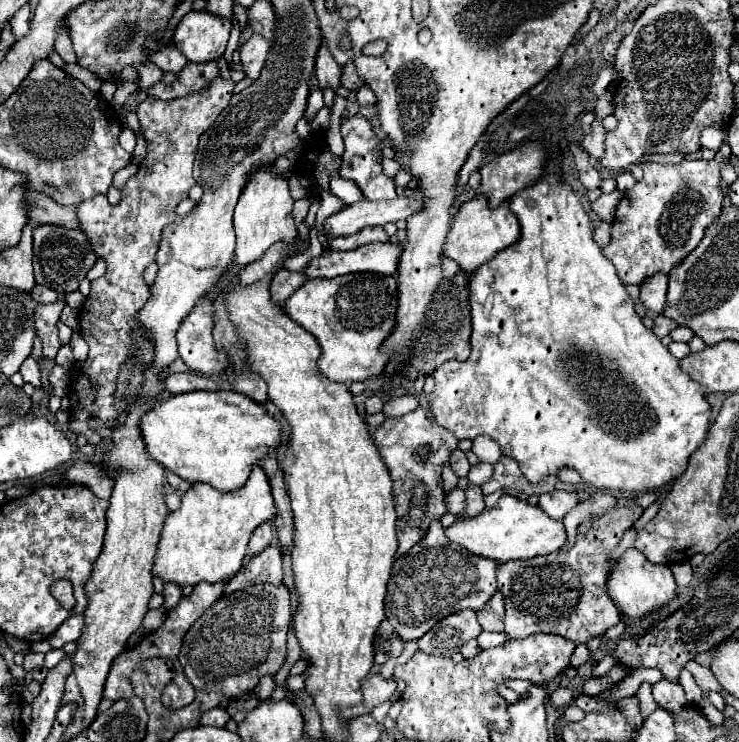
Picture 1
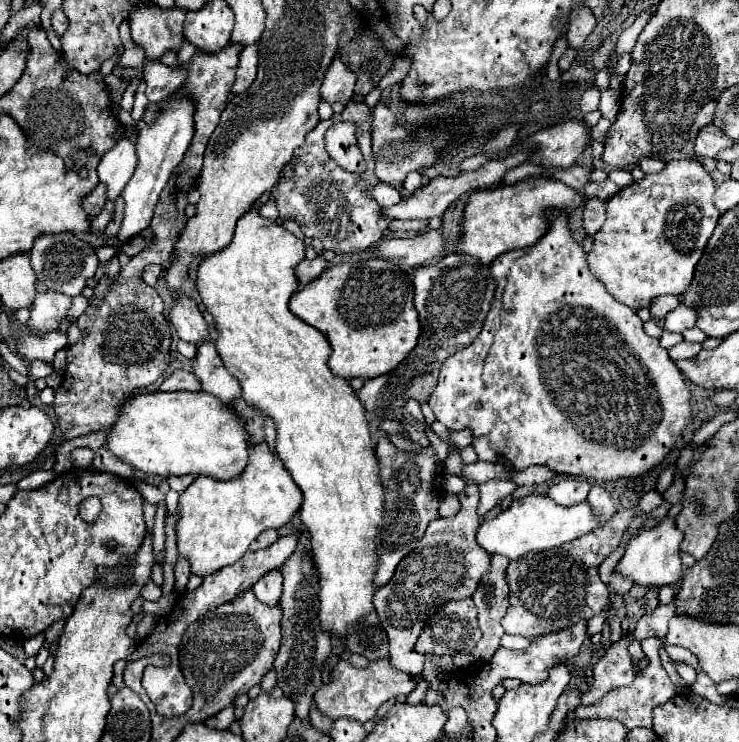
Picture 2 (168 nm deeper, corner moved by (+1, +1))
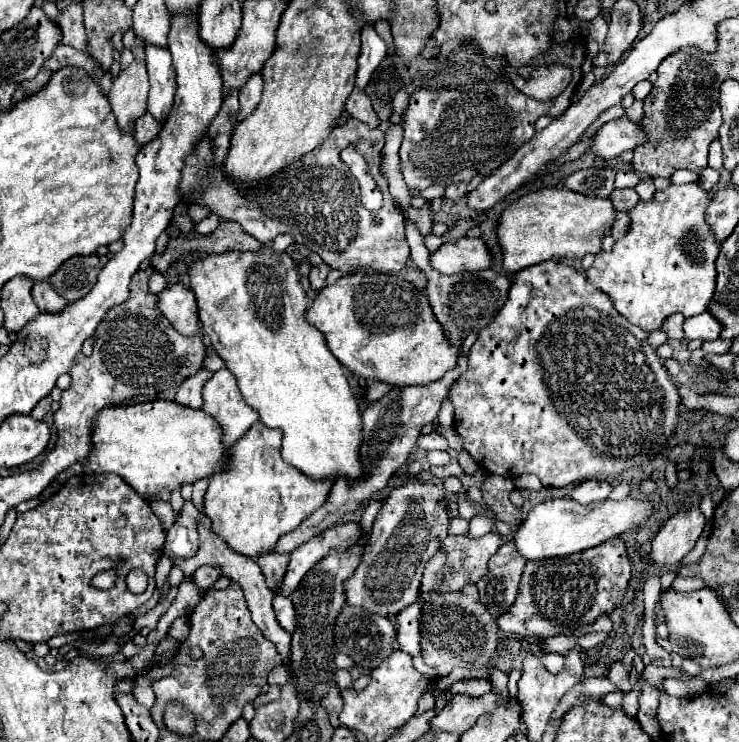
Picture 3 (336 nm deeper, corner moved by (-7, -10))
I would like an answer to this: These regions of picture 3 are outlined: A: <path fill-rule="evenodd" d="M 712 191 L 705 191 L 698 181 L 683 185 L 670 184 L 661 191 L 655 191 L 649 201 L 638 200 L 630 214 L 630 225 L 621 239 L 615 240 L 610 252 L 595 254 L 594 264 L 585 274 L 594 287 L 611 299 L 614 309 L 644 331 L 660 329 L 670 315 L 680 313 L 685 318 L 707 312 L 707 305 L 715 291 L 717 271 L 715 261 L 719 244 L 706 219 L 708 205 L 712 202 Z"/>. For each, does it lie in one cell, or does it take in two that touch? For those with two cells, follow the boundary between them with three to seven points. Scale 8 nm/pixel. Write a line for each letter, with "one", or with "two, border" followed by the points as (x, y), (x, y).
A: one

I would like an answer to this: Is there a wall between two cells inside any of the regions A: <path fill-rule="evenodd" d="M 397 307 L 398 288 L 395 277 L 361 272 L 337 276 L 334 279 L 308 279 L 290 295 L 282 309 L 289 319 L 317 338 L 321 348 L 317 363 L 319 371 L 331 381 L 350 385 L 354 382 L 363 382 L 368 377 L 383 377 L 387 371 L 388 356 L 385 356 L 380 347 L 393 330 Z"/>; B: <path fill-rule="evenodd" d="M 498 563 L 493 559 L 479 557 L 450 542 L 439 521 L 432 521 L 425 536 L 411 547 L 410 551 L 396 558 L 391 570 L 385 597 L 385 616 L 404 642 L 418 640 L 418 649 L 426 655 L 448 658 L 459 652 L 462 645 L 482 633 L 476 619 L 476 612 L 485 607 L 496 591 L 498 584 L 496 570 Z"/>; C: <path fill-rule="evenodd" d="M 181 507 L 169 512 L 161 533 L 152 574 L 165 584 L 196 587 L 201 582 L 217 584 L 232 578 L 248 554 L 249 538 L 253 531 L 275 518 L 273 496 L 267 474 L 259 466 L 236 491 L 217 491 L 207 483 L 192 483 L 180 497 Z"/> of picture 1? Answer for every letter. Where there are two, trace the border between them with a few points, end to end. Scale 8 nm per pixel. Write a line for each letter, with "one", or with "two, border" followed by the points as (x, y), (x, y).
A: one
B: two, border (475, 612), (471, 608), (464, 608), (449, 613), (437, 621), (418, 640)
C: one

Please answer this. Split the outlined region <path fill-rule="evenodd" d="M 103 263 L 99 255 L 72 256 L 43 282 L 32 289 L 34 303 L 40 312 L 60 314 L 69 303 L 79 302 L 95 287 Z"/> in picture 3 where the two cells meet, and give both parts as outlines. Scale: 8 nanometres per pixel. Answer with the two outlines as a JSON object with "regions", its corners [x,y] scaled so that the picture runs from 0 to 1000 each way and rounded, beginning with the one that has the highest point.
{"regions":[[[[131,342],[97,345],[64,379],[81,399],[87,399],[93,408],[100,408],[116,400],[129,387],[138,364],[139,354]]],[[[64,377],[47,380],[43,389],[43,400],[54,420],[81,423],[81,419],[93,411],[93,407],[87,403],[87,399],[81,399]]]]}

